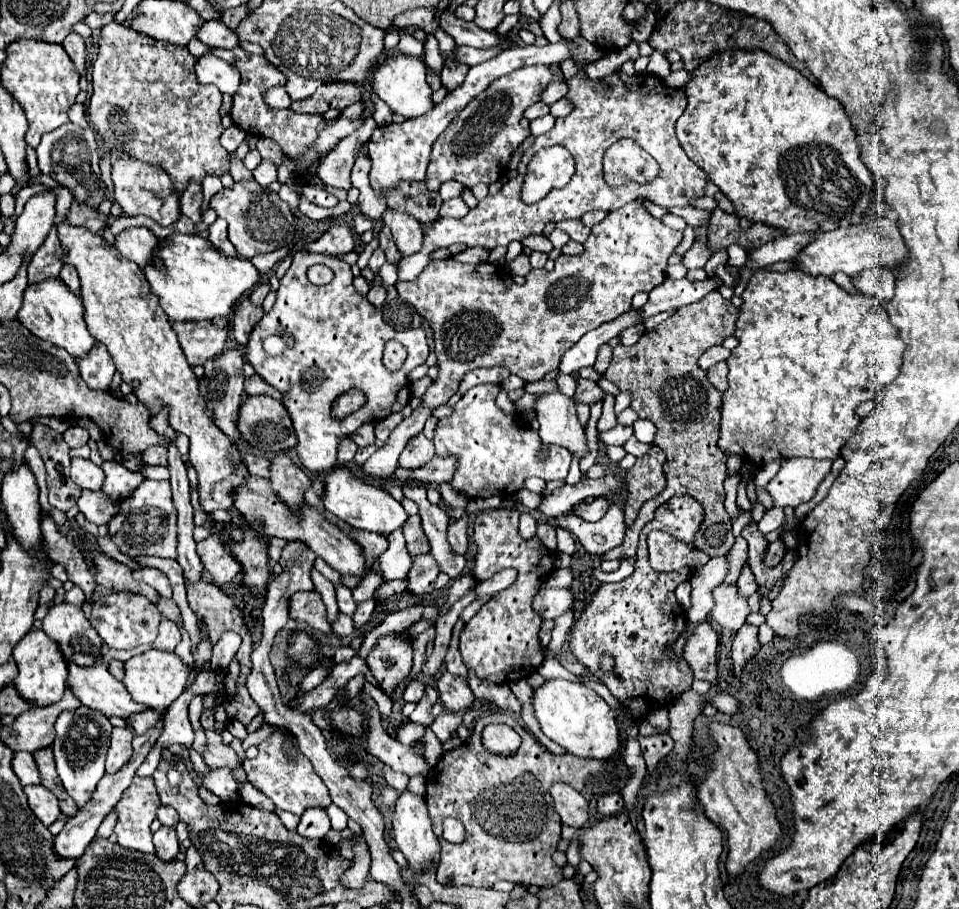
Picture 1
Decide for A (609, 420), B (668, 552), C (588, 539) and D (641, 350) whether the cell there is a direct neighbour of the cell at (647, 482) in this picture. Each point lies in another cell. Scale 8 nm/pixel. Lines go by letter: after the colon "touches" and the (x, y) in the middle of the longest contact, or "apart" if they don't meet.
A: apart
B: apart
C: touches (624, 517)
D: touches (662, 490)

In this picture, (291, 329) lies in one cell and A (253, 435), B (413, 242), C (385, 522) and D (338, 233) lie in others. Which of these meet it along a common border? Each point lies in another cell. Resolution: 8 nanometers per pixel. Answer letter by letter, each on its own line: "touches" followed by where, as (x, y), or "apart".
A: touches (292, 423)
B: apart
C: touches (329, 471)
D: touches (320, 253)

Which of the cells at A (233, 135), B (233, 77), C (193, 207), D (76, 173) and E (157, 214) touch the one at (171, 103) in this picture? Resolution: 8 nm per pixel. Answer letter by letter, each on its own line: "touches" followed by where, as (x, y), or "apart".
A: touches (221, 143)
B: touches (204, 83)
C: touches (187, 187)
D: touches (96, 136)
E: touches (158, 167)

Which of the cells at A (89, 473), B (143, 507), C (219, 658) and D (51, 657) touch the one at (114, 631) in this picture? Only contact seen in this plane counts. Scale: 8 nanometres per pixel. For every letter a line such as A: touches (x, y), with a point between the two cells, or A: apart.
A: apart
B: apart
C: apart
D: apart

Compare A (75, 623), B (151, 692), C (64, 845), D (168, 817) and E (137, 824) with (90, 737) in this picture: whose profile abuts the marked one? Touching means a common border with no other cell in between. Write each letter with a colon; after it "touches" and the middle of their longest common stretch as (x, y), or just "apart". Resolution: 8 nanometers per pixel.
A: apart
B: apart
C: touches (91, 793)
D: apart
E: apart

